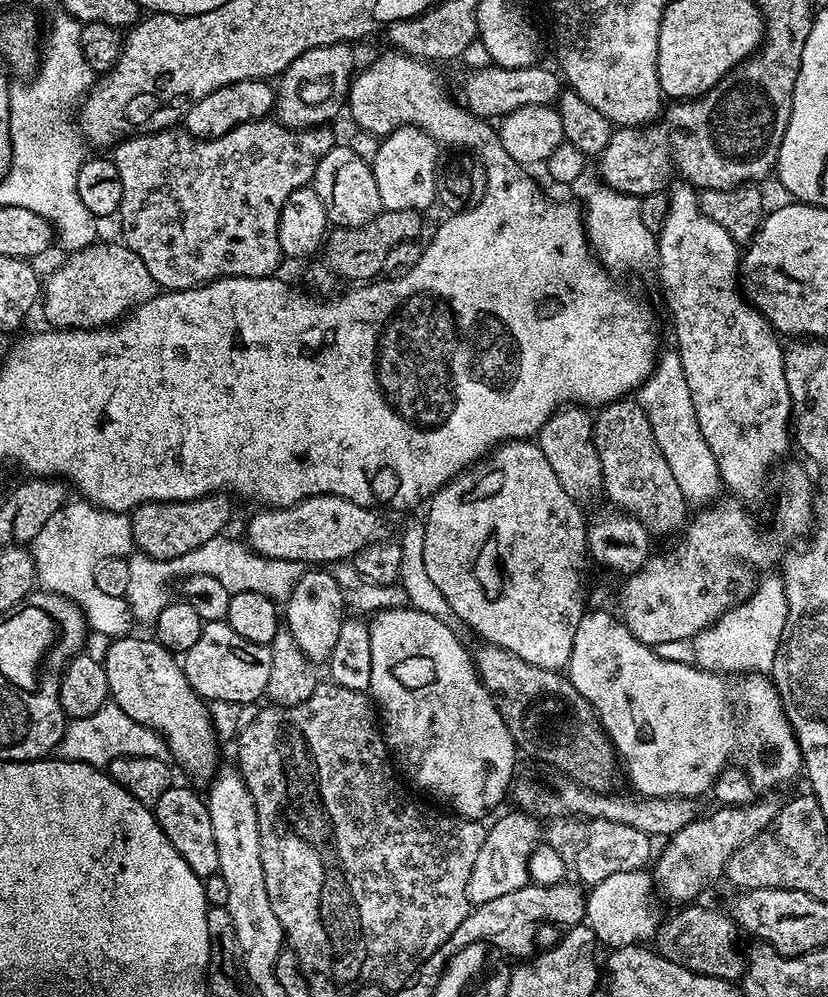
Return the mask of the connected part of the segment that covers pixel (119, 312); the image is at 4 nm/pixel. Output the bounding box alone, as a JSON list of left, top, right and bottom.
[42,242,154,330]

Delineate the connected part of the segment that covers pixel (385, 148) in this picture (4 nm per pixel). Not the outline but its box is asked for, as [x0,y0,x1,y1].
[370,126,442,213]

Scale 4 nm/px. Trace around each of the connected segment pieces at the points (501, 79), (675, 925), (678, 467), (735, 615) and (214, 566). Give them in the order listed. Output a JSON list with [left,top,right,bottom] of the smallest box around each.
[[459,66,562,118],[654,902,747,981],[638,350,722,506],[694,574,788,674],[124,535,304,623]]

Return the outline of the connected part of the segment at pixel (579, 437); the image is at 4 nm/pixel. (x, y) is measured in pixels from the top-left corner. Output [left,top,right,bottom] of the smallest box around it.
[536,406,603,506]

